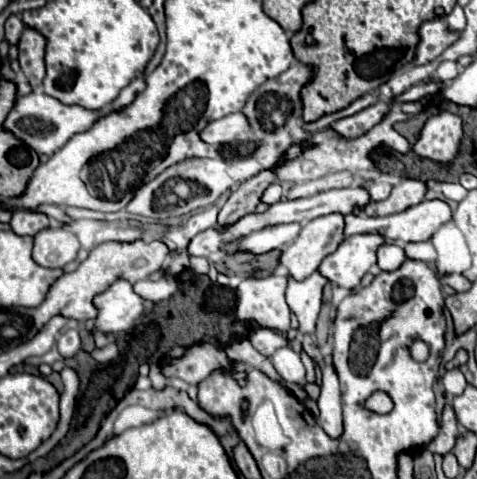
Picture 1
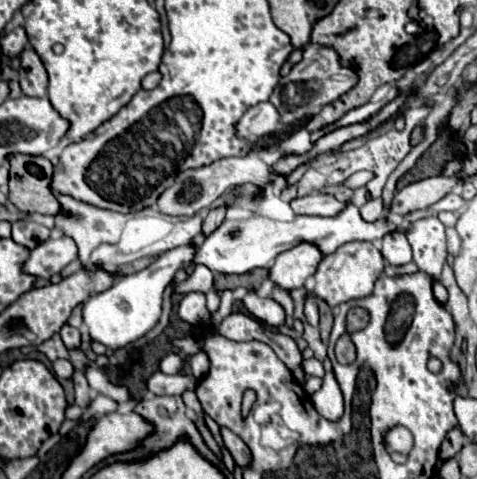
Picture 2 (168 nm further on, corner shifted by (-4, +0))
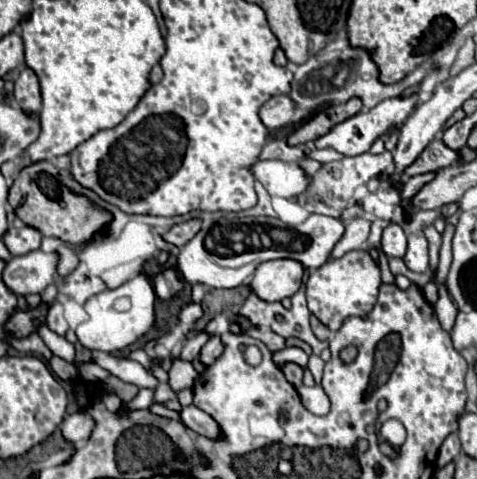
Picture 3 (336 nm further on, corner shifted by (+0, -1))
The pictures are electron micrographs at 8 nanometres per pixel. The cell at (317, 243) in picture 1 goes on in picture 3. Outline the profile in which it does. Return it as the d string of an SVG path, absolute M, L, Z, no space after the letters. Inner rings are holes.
M292 259L266 261L256 267L250 287L262 301L282 301L284 297L292 297L298 291L302 271L304 267Z

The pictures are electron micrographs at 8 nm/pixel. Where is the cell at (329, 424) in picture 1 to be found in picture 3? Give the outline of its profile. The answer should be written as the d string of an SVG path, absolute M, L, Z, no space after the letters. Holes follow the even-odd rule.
M300 385L298 387L298 395L302 399L302 405L314 413L314 415L326 415L330 411L330 401L324 393L324 389L320 385L314 385L314 387L306 387L306 385Z

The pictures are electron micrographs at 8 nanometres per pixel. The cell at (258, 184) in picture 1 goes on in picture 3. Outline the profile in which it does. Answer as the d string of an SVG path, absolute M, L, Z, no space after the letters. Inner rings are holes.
M190 219L186 223L178 223L174 225L168 233L162 235L162 239L174 247L182 247L186 241L190 241L196 233L200 231L200 221L198 219Z

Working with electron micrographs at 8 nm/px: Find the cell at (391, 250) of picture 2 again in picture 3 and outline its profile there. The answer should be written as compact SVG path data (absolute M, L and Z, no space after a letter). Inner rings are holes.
M390 223L382 233L380 245L382 245L382 251L388 257L404 257L404 253L406 253L406 233L404 233L404 229L396 223Z

